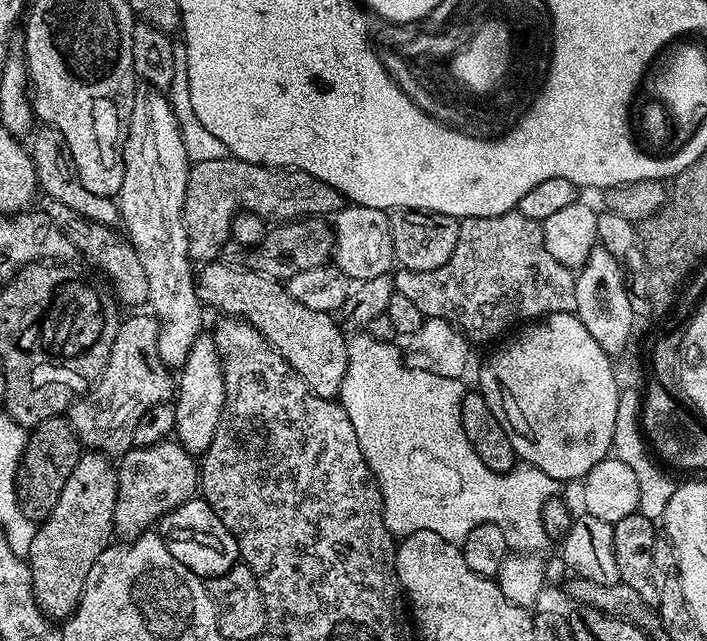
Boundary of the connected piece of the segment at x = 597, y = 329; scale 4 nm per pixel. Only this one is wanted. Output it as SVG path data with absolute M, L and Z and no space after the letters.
M594 247L590 250L588 261L575 273L576 307L574 315L590 330L594 342L602 346L609 356L615 358L626 346L630 336L630 318L634 307L633 297L626 287L625 269L610 254L610 250Z

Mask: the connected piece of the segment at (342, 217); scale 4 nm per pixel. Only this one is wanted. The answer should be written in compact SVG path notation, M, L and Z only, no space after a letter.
M353 203L335 213L334 264L352 282L391 273L394 268L394 246L390 238L389 213L382 208Z

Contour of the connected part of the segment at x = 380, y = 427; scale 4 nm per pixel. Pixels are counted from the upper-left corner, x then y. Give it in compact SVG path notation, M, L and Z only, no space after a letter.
M369 334L360 335L348 340L346 378L338 400L358 434L358 446L362 446L368 469L380 488L384 521L393 537L403 538L418 530L430 530L447 540L462 542L474 526L493 524L506 534L509 549L517 553L539 553L550 537L544 527L543 508L557 495L558 481L531 466L511 472L491 472L486 462L474 454L474 446L470 446L464 433L460 403L466 391L465 381L409 368L391 343L375 340Z

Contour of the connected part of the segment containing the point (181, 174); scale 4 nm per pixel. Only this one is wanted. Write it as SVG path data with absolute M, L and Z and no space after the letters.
M137 87L134 110L126 121L124 181L118 193L118 216L122 224L124 220L127 239L142 262L142 270L146 270L148 304L160 321L156 345L162 362L172 370L184 365L204 324L205 309L196 293L197 277L194 268L192 272L194 261L188 254L188 227L184 221L189 167L171 99L159 88Z

